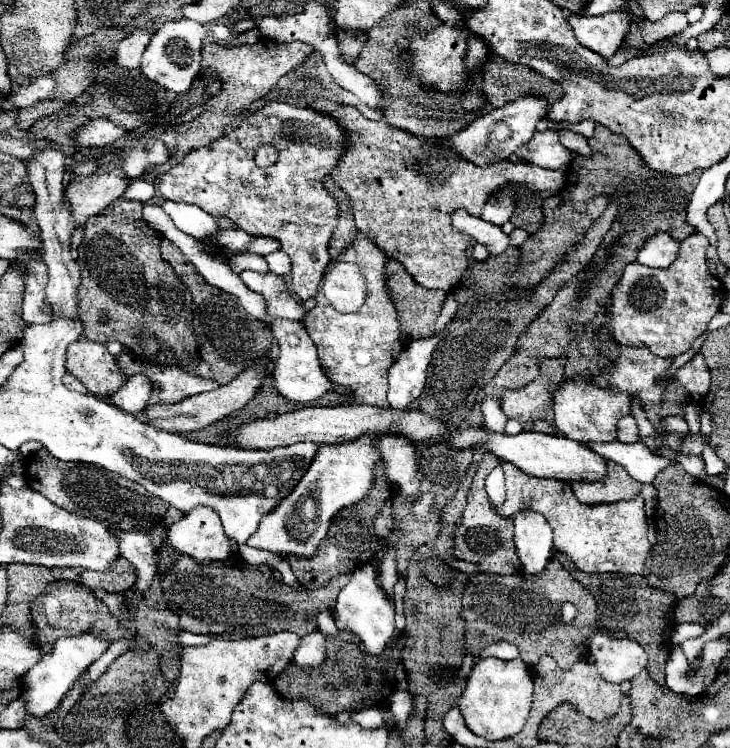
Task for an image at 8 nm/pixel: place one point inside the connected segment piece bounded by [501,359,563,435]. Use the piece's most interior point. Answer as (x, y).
(532, 406)

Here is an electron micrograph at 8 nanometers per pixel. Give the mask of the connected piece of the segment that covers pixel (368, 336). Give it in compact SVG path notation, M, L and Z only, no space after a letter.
M357 235L353 245L332 261L353 263L361 269L361 273L367 279L365 303L359 311L343 315L335 311L333 305L329 305L322 285L322 289L317 293L317 305L307 313L303 323L317 347L321 365L327 369L327 379L333 385L351 391L351 393L343 393L345 401L341 405L373 405L379 409L389 409L387 371L403 351L403 339L399 333L397 313L389 299L385 277L383 277L383 267L387 263L387 257L381 249L377 249L373 239L365 235Z

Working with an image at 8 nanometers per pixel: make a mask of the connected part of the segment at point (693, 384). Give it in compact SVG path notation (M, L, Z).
M697 353L689 363L677 371L679 383L693 395L693 399L703 399L709 389L709 371L703 361L703 355Z

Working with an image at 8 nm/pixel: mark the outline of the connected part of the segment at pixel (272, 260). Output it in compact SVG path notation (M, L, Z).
M281 249L275 253L269 253L265 257L265 261L269 263L269 269L277 275L289 275L291 273L291 259Z

